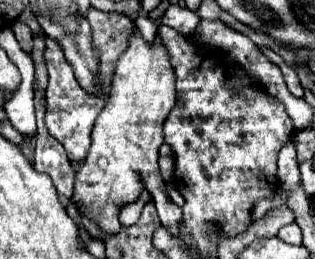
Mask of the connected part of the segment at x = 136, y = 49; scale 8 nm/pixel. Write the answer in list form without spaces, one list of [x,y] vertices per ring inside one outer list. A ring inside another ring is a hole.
[[[140,35],[134,37],[116,65],[106,107],[98,115],[98,121],[92,129],[90,151],[74,181],[72,201],[80,205],[82,213],[90,213],[90,217],[94,217],[98,225],[106,229],[106,233],[116,233],[120,227],[118,205],[136,201],[140,191],[148,189],[156,201],[164,229],[168,229],[168,233],[176,239],[182,237],[182,209],[174,205],[166,195],[164,179],[160,177],[158,169],[158,147],[164,143],[162,123],[174,103],[174,71],[166,49],[160,43],[154,43],[150,47]]]

